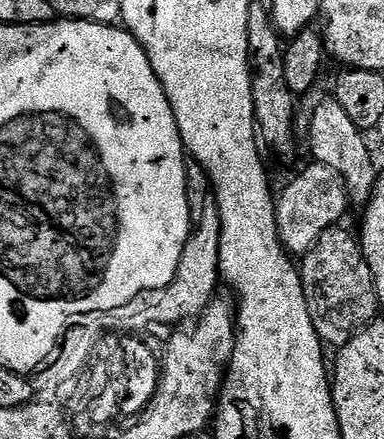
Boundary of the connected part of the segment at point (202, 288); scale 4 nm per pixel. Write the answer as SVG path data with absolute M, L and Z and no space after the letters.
M210 200L207 204L207 212L203 216L203 220L199 220L191 230L189 235L189 239L187 240L187 244L183 248L183 256L179 260L179 268L175 272L175 280L171 280L171 284L169 286L165 286L162 290L148 290L147 292L143 292L139 296L135 296L135 300L131 300L128 302L123 308L115 308L112 313L109 315L109 321L111 321L114 325L124 327L125 329L133 329L136 326L146 326L147 324L158 323L158 324L185 324L190 320L196 320L200 318L201 313L203 313L207 307L209 307L210 302L213 301L215 295L218 293L217 290L217 282L219 286L219 279L221 278L221 265L219 264L219 242L221 240L221 217L219 216L219 212L217 211L217 203L216 201Z

